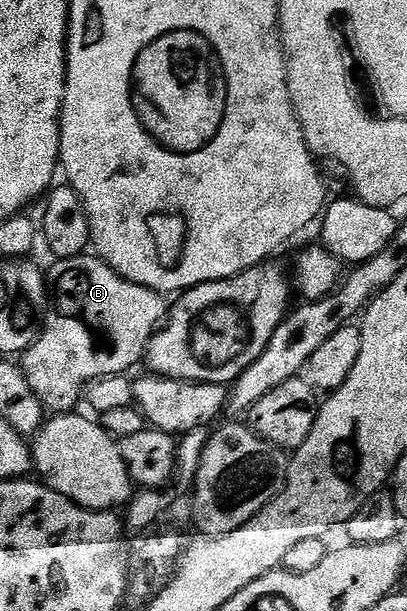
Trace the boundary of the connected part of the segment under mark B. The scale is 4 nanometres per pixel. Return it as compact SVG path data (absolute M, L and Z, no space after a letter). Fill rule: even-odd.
M85 253L82 255L75 255L69 259L61 259L53 262L52 268L47 268L46 278L50 284L50 306L48 314L44 316L44 327L40 331L39 337L34 341L34 345L23 352L22 370L25 377L30 381L30 389L34 389L34 393L44 404L45 408L52 413L68 413L73 410L72 407L76 402L81 402L82 396L85 394L86 388L95 383L98 379L109 379L112 375L124 375L128 370L135 365L136 362L145 358L148 350L148 343L153 335L160 330L166 318L166 303L164 307L165 296L159 291L151 291L142 285L134 285L130 281L123 279L109 263L104 262L103 259L97 257L92 253Z

